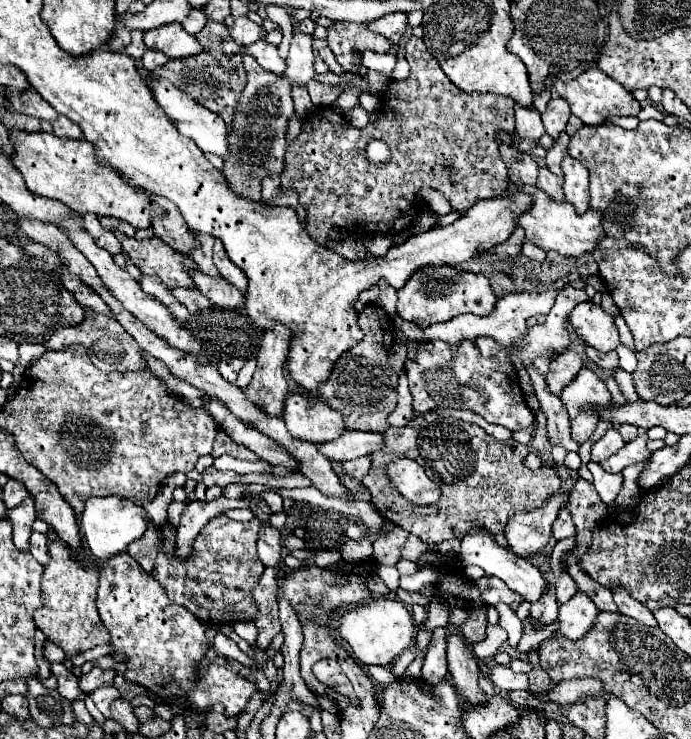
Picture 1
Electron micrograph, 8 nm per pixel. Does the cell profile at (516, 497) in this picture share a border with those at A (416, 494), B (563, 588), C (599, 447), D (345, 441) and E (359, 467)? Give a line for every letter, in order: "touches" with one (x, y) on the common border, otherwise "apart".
A: touches (425, 474)
B: apart
C: apart
D: touches (383, 445)
E: touches (368, 470)

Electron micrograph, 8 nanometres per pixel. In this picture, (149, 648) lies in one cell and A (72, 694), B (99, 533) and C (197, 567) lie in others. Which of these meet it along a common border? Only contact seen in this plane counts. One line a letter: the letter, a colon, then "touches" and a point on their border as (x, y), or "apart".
A: apart
B: touches (115, 554)
C: touches (165, 589)

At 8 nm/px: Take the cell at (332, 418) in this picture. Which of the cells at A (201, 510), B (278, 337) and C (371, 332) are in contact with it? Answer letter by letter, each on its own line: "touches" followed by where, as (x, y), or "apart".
A: apart
B: touches (283, 405)
C: touches (335, 410)

